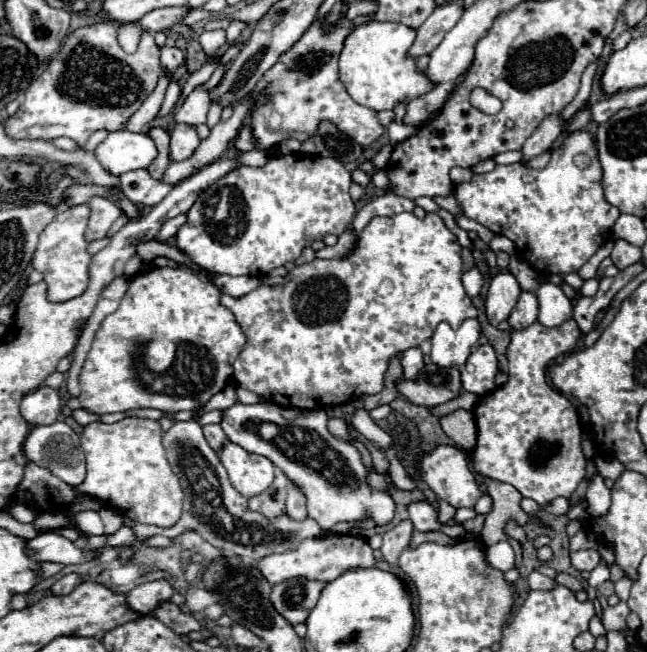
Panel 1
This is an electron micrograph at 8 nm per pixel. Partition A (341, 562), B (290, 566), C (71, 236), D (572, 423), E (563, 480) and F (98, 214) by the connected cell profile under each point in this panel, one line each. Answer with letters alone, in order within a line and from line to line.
A B
C
D E
F

